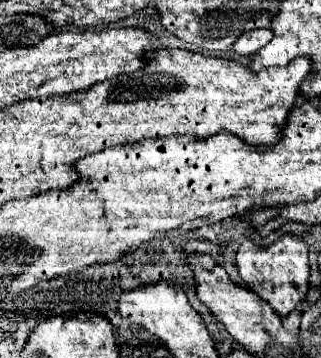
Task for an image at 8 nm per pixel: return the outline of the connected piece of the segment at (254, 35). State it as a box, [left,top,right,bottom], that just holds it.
[233,29,271,55]

